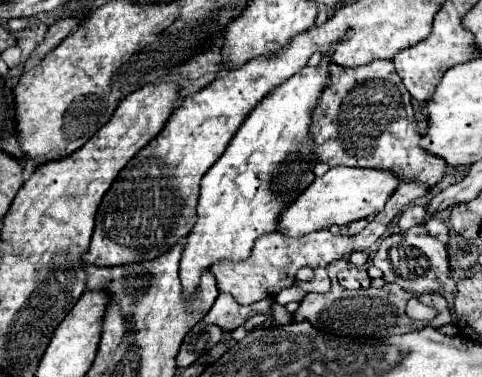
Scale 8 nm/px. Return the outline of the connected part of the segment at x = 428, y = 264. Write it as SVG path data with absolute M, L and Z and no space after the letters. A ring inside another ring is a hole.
M417 225L411 231L405 231L399 235L385 237L379 245L379 251L371 259L371 265L375 265L377 269L383 271L383 277L387 283L395 281L403 289L417 291L417 293L439 291L449 277L447 247L441 241L437 241L435 237L431 237L423 225Z

